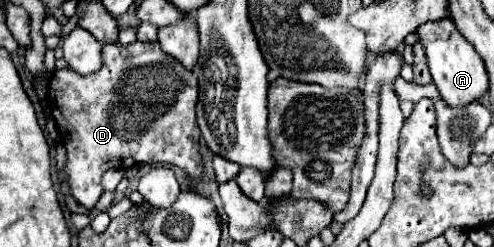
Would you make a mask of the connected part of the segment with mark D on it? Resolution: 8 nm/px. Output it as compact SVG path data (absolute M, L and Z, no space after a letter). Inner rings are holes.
M110 43L104 47L104 65L100 71L92 75L78 75L72 69L60 69L50 75L48 81L48 101L54 113L54 121L58 123L60 137L68 151L68 185L72 189L72 197L84 205L86 209L94 209L102 189L102 173L110 167L124 169L126 157L136 157L136 165L140 163L164 163L176 165L186 171L192 179L202 179L202 159L198 151L200 131L196 127L196 99L198 99L198 83L196 75L190 69L184 69L178 59L162 53L160 43L132 43L128 47L120 47ZM156 109L156 117L148 117L148 111Z

